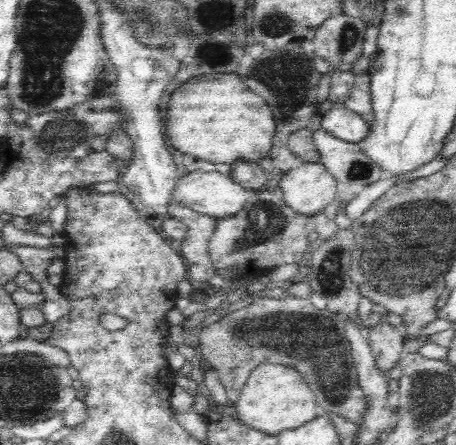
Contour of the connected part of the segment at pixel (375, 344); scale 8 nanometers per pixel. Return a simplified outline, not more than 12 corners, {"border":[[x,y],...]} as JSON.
{"border":[[385,320],[365,333],[375,364],[388,374],[404,352],[403,333]]}

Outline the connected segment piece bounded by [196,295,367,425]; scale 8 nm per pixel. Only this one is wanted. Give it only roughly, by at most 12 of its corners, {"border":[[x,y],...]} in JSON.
{"border":[[259,297],[197,332],[236,402],[262,364],[294,368],[319,413],[367,402],[345,322]]}

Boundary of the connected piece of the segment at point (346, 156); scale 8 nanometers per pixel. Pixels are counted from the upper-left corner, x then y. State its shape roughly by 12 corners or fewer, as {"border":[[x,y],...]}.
{"border":[[313,132],[320,164],[340,186],[383,177],[359,143]]}

